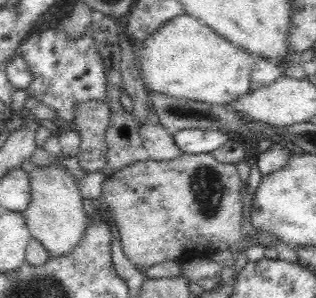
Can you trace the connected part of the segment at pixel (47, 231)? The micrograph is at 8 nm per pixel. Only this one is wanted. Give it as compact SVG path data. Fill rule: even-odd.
M60 158L50 166L37 167L29 172L31 186L31 203L27 210L22 212L34 240L41 243L41 252L50 256L65 256L69 254L77 242L81 240L85 228L87 228L87 215L83 209L84 198L80 191L83 189L60 163Z

